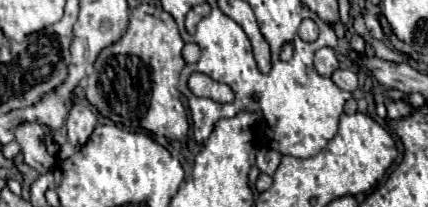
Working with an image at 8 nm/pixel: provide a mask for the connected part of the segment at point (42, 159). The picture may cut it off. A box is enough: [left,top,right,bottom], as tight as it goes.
[16,123,56,175]

